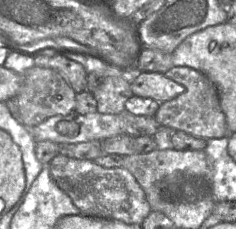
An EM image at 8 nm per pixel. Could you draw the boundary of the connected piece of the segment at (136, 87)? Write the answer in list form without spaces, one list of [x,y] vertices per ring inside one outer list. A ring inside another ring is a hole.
[[[141,72],[131,80],[135,96],[152,98],[159,103],[169,101],[184,92],[184,86],[159,72]]]

